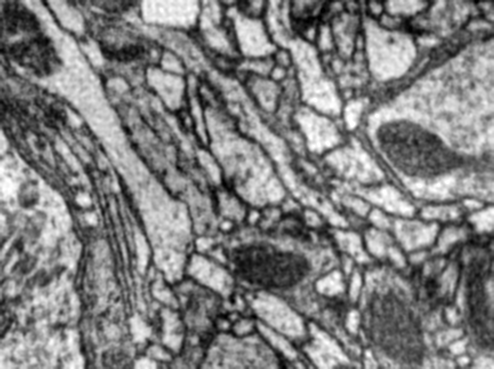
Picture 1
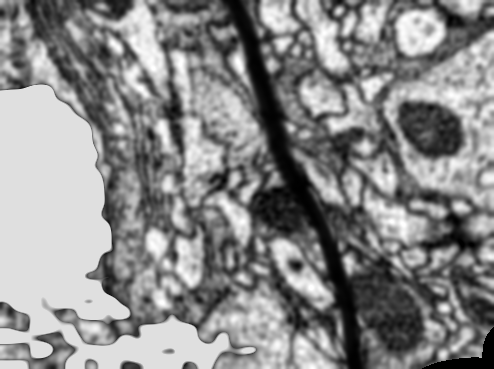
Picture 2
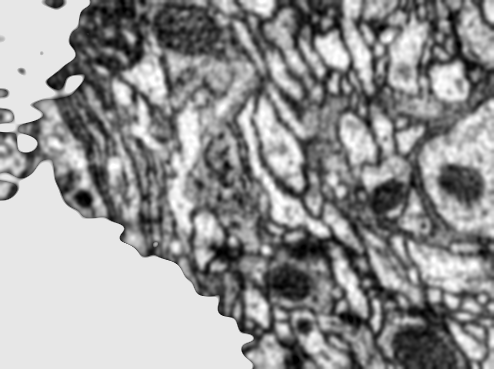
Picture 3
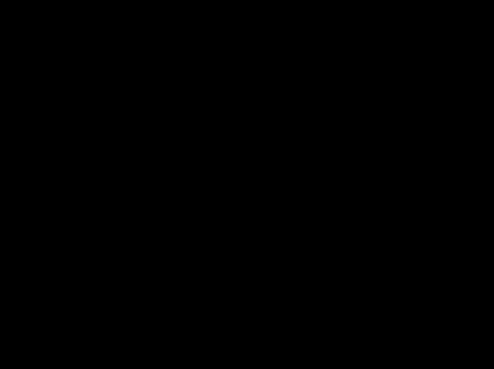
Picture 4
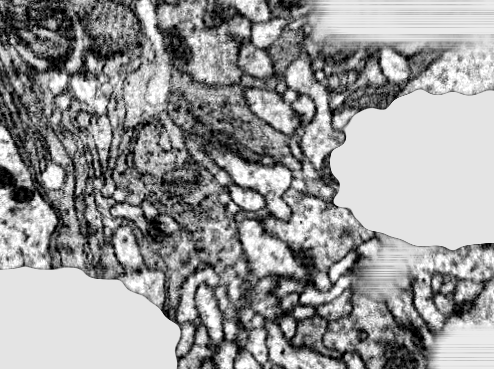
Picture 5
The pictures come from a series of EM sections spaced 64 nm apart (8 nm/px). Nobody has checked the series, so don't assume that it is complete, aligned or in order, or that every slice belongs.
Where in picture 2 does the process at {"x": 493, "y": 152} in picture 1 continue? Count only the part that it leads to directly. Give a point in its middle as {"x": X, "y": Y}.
{"x": 467, "y": 120}

